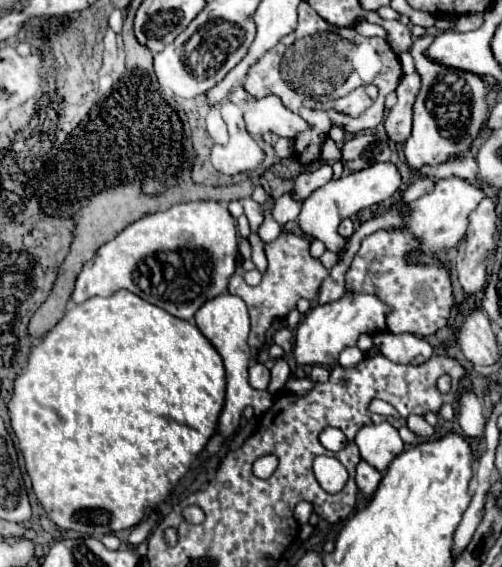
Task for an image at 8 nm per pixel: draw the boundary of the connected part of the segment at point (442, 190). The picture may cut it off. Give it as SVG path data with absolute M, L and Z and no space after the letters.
M449 176L437 182L435 190L431 194L421 196L419 200L411 202L411 216L405 220L403 230L409 230L411 234L415 234L421 242L419 250L413 252L411 256L415 260L421 262L433 262L435 258L439 258L441 252L445 252L445 248L457 244L467 230L469 224L469 214L477 208L477 204L481 202L481 198L485 196L483 188L479 184L471 184L459 176Z

